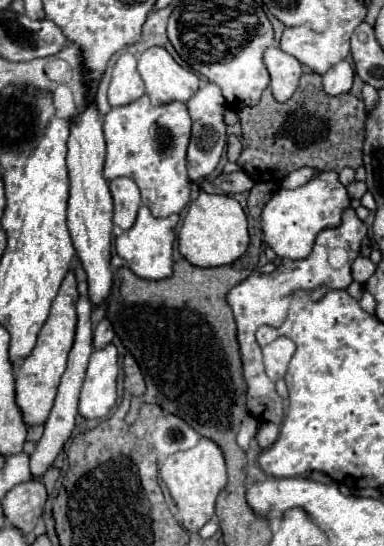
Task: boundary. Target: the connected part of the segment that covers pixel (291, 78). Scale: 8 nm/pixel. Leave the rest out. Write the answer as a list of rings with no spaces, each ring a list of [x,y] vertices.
[[[269,46],[263,60],[271,76],[271,90],[275,100],[277,102],[289,100],[299,84],[299,76],[301,76],[299,60],[285,54],[277,46]]]

